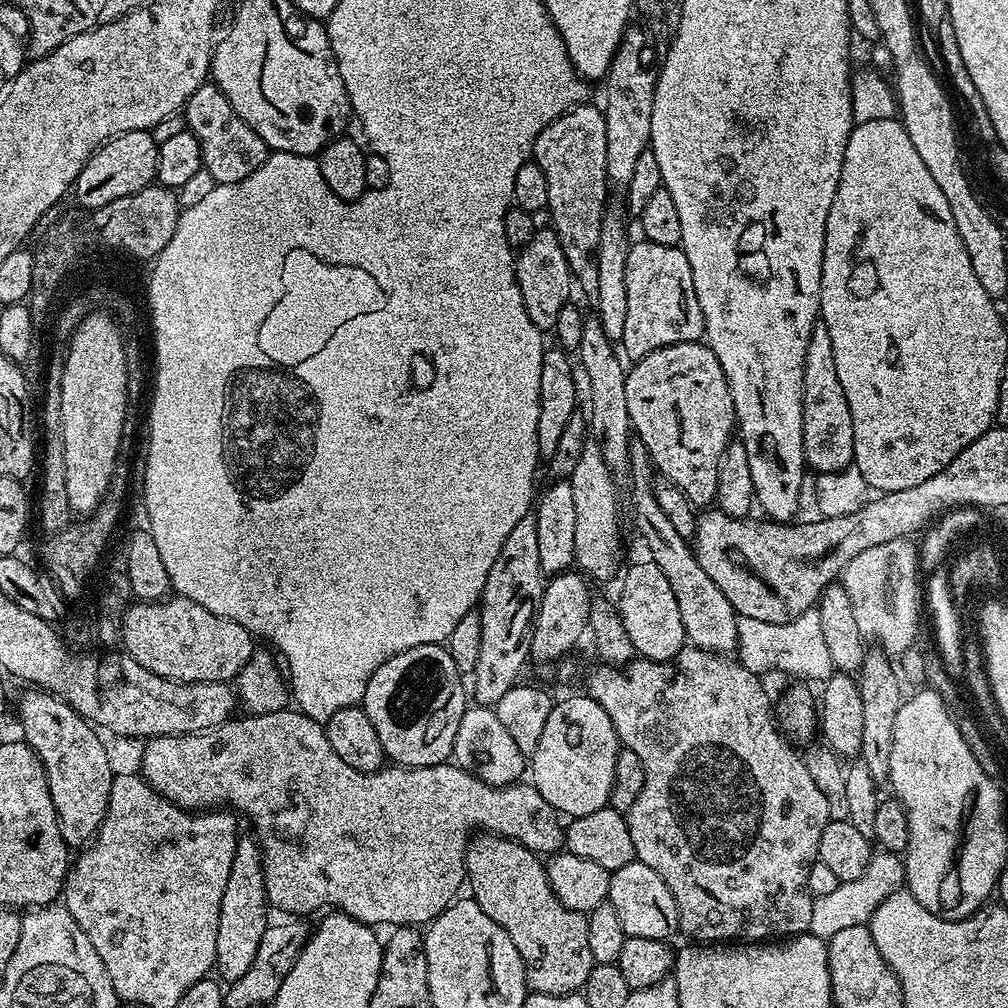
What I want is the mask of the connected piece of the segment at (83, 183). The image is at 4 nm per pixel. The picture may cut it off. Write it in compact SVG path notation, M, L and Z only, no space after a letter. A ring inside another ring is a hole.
M134 130L108 140L82 166L74 185L74 196L82 207L95 210L114 202L114 198L126 198L148 187L156 179L158 166L158 141L151 131Z

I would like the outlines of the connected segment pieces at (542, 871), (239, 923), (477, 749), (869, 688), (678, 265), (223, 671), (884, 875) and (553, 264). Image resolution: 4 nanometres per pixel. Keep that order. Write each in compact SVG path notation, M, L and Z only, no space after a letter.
M476 834L464 851L464 870L470 888L472 884L471 899L510 934L510 942L522 958L529 989L555 996L579 993L594 963L586 935L588 917L562 906L548 881L545 861L508 836Z
M241 835L234 850L234 866L230 866L230 878L226 881L226 891L222 893L222 910L218 914L218 942L216 943L215 971L220 971L219 979L224 982L233 982L242 978L250 964L254 962L258 951L258 944L270 925L270 905L266 886L264 885L264 858L260 854L259 843L251 835Z
M468 706L462 714L462 722L458 722L458 734L454 738L452 756L455 763L465 772L476 776L484 784L492 788L505 788L507 784L517 783L526 772L526 754L518 750L514 738L498 722L498 714L492 706Z
M876 646L869 647L864 653L864 661L858 673L862 694L862 746L859 759L864 760L864 768L868 771L869 778L876 784L893 775L894 722L898 722L898 714L902 710L900 682L902 683L902 680L898 675L897 665L893 663L888 653L881 652Z
M640 238L629 247L626 258L626 330L622 330L622 352L633 361L671 344L690 344L704 336L704 315L694 294L694 278L684 249L658 246Z
M179 594L169 595L159 602L133 602L122 614L122 648L146 670L158 674L167 680L177 680L179 684L197 684L198 682L235 681L236 675L250 662L254 651L254 637L238 622L230 622L230 618L222 618L218 614L210 614L206 606L198 606L190 598Z
M879 851L875 853L864 874L852 882L840 883L837 890L831 894L815 897L811 910L811 935L825 940L838 934L847 927L868 923L874 910L889 896L897 891L904 881L903 859L897 853Z
M541 227L532 235L531 242L519 249L515 257L516 281L522 290L522 302L526 306L526 314L530 314L530 322L541 330L555 329L558 314L562 314L565 304L569 303L568 296L574 292L572 271L566 262L566 254L562 254L562 246L558 242L551 227Z

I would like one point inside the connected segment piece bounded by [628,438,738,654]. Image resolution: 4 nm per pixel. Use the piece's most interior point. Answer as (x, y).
(709, 622)

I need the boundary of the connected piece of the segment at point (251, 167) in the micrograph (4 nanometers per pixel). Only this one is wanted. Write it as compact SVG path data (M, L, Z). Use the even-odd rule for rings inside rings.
M206 82L190 94L182 109L182 120L200 139L204 169L213 175L216 184L242 182L242 178L250 178L250 174L254 174L254 170L258 170L270 155L268 144L262 142L262 138L258 138L242 118L238 118L238 114L234 114L234 106L230 106L226 94L222 94L217 84Z

